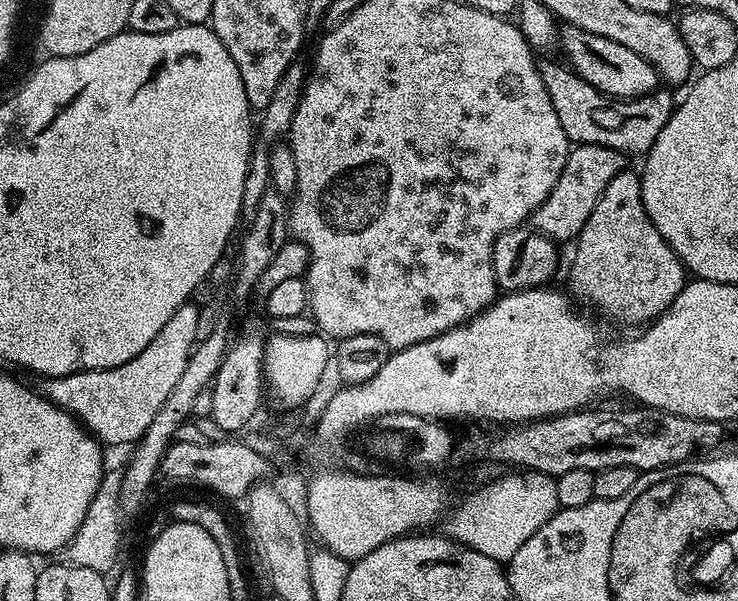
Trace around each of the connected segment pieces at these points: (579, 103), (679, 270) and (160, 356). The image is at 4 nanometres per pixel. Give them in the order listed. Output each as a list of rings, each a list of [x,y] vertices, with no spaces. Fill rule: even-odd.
[[[552,60],[543,61],[540,77],[546,86],[546,94],[550,94],[550,102],[554,102],[554,114],[558,114],[558,122],[562,122],[562,130],[566,130],[569,141],[573,145],[606,146],[625,154],[647,154],[650,146],[654,146],[654,138],[662,134],[662,126],[666,126],[672,117],[674,99],[671,94],[657,90],[635,100],[618,100],[599,92],[590,86],[590,82],[577,76],[571,67],[561,64],[555,64]]]
[[[625,170],[617,174],[614,178],[610,178],[606,190],[602,190],[602,194],[598,198],[598,206],[594,206],[594,214],[590,214],[590,218],[586,218],[586,222],[582,226],[579,236],[576,237],[574,247],[576,247],[576,253],[572,256],[572,269],[568,272],[568,284],[572,287],[573,292],[571,292],[571,295],[575,297],[577,301],[580,299],[582,303],[589,304],[592,308],[601,308],[610,319],[617,320],[620,324],[640,324],[636,326],[647,326],[651,324],[652,321],[658,319],[659,316],[670,307],[674,302],[674,298],[678,298],[678,294],[686,283],[684,263],[680,261],[678,254],[674,254],[674,250],[668,245],[666,238],[662,238],[662,234],[658,234],[654,222],[650,222],[650,218],[646,214],[646,210],[642,204],[640,177],[635,171]]]
[[[189,302],[174,310],[170,322],[158,330],[154,342],[130,362],[122,366],[75,372],[69,376],[53,376],[43,381],[42,395],[76,417],[101,445],[135,445],[146,434],[147,427],[173,392],[187,360],[198,343],[200,308]]]

